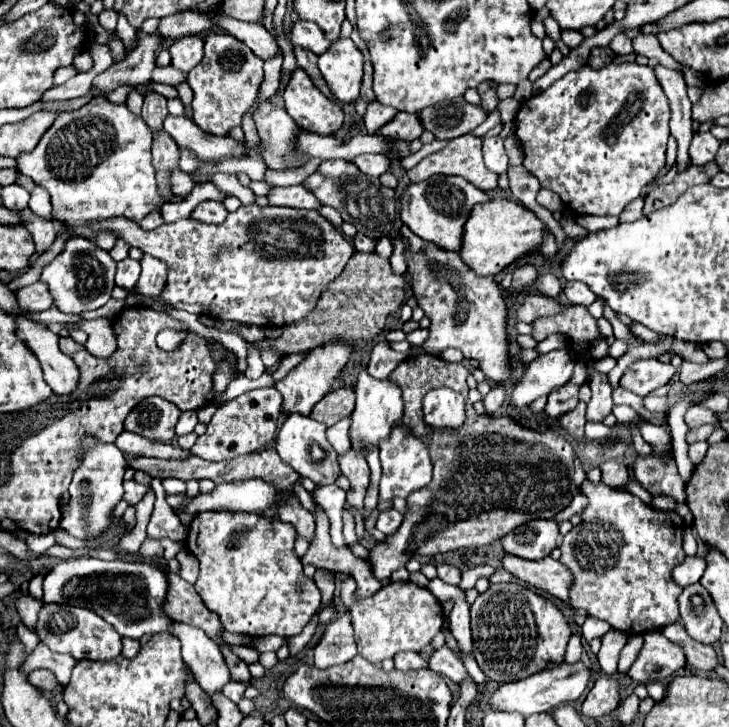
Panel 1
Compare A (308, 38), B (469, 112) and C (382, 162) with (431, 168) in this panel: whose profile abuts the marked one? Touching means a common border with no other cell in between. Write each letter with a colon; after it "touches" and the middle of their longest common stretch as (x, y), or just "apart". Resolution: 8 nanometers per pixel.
A: apart
B: touches (459, 135)
C: apart

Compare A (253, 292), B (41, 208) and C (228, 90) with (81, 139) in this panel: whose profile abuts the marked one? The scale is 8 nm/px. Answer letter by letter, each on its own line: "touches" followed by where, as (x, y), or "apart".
A: touches (112, 217)
B: touches (49, 197)
C: apart

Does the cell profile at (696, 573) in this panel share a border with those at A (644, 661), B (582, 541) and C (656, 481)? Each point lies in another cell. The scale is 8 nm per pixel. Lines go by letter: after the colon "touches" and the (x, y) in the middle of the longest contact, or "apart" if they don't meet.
A: apart
B: touches (672, 575)
C: apart

